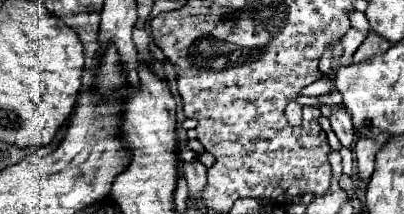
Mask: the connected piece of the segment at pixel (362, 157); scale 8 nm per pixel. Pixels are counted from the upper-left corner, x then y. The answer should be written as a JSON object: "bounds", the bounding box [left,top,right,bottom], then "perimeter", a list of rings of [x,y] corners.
{"bounds":[354,134,386,182],"perimeter":[[[382,134],[382,138],[360,138],[354,146],[356,152],[356,164],[358,164],[358,176],[368,182],[372,172],[374,172],[374,160],[376,160],[376,152],[386,144],[386,134]]]}

